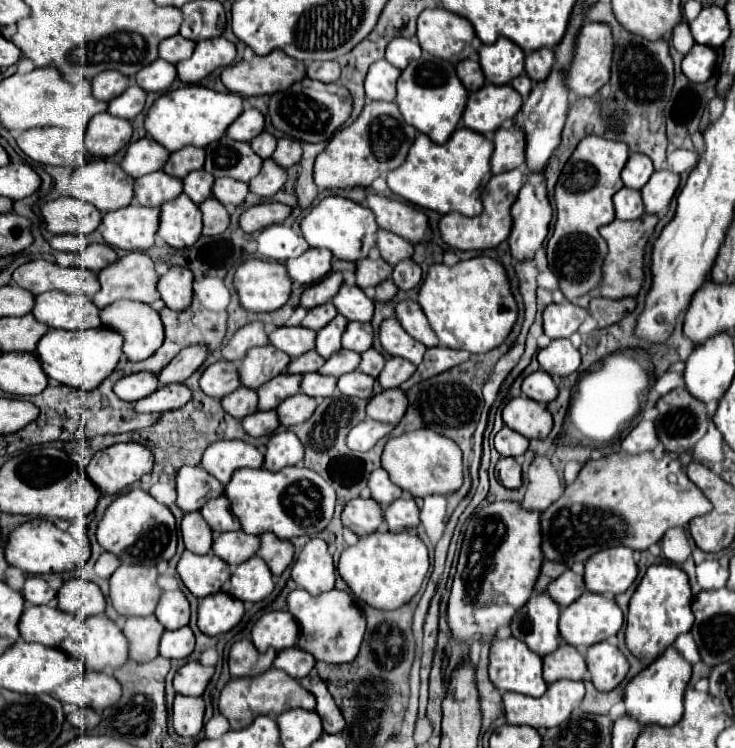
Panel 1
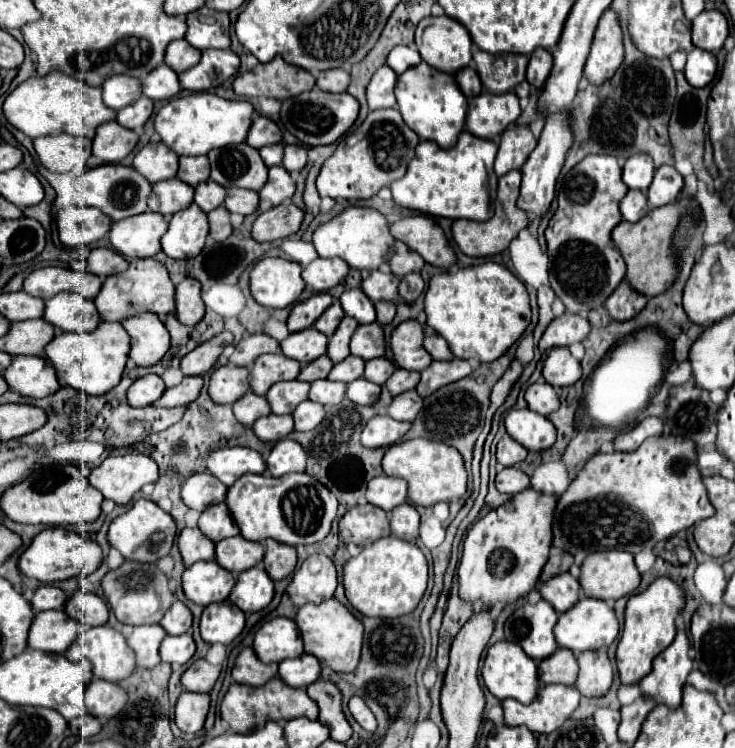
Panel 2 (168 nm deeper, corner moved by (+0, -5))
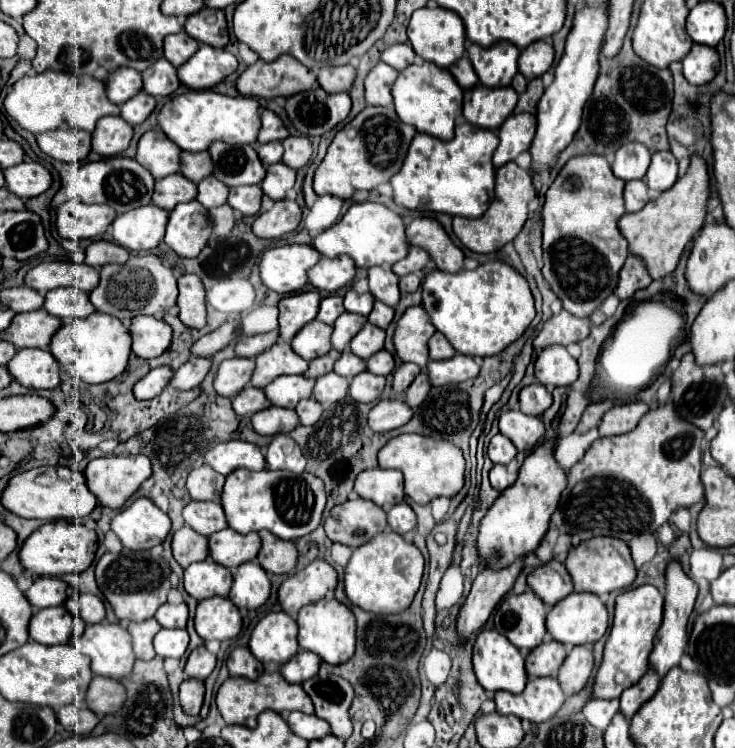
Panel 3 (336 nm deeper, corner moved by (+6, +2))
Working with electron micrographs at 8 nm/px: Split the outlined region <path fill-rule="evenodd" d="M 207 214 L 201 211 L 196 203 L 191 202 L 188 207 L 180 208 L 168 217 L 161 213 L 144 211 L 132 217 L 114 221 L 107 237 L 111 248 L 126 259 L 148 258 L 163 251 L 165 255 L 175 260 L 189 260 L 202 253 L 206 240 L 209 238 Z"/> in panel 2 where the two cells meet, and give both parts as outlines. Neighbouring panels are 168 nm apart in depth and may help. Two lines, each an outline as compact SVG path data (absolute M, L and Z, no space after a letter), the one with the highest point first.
M196 203L180 208L169 217L169 226L161 236L161 250L175 260L189 260L202 253L209 238L207 214Z
M146 210L114 221L107 234L108 241L126 259L153 258L162 251L160 240L168 229L168 220L168 216Z

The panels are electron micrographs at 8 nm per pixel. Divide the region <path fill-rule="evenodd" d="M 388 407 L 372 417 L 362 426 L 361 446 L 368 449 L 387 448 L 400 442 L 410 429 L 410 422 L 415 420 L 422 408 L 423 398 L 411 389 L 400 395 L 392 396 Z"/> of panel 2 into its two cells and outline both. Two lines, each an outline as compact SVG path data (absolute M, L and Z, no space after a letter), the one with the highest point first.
M414 389L392 396L392 399L388 407L383 407L382 412L396 421L412 422L422 408L423 398Z
M379 412L362 426L360 443L361 446L368 449L387 448L395 442L400 442L409 429L410 422L396 421L389 415Z

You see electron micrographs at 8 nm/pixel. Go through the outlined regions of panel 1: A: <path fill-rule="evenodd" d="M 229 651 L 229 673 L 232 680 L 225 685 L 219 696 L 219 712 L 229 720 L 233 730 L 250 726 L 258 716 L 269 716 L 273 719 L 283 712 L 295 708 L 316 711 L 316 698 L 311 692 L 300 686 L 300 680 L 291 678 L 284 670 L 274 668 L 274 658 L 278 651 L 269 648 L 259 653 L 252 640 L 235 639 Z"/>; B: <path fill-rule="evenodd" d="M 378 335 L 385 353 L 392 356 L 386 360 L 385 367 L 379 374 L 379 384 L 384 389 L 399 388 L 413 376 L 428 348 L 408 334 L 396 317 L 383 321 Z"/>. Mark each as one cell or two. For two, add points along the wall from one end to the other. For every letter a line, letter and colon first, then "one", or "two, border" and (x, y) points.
A: two, border (272, 667), (254, 676), (232, 677)
B: two, border (392, 357), (404, 357), (415, 366)

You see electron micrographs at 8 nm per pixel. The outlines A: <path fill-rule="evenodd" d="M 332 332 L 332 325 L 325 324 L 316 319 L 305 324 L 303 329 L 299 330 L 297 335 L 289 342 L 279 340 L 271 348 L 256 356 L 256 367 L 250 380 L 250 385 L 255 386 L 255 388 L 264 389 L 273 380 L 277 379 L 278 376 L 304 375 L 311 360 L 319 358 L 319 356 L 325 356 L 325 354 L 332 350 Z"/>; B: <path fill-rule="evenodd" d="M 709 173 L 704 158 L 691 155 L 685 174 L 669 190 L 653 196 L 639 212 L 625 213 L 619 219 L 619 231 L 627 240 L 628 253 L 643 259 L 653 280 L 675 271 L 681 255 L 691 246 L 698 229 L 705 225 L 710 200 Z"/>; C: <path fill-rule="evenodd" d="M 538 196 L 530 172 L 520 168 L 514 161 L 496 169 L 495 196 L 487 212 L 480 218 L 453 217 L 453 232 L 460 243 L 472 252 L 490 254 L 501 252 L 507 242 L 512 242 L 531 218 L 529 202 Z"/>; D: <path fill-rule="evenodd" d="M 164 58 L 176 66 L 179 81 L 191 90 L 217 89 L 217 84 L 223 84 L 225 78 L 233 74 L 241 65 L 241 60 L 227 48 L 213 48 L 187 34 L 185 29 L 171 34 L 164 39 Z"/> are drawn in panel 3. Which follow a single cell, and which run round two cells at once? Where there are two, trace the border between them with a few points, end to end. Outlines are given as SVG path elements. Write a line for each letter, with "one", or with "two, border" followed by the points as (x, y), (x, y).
A: two, border (289, 341), (290, 346), (307, 363)
B: one
C: one
D: two, border (200, 44), (194, 54), (178, 69)

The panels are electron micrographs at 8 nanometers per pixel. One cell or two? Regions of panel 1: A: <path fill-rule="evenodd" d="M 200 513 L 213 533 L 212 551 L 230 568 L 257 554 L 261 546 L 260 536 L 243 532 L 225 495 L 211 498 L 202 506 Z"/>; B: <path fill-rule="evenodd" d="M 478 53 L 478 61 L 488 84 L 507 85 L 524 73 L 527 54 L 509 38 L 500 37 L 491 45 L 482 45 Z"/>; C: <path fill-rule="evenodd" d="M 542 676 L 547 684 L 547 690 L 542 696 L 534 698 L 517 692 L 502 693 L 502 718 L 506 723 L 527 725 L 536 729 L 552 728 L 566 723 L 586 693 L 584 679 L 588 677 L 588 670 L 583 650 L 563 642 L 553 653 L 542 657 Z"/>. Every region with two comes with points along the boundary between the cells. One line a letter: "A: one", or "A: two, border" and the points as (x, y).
A: two, border (242, 529), (227, 531), (213, 534)
B: one
C: two, border (583, 681), (581, 679), (564, 678), (552, 681), (547, 685)

